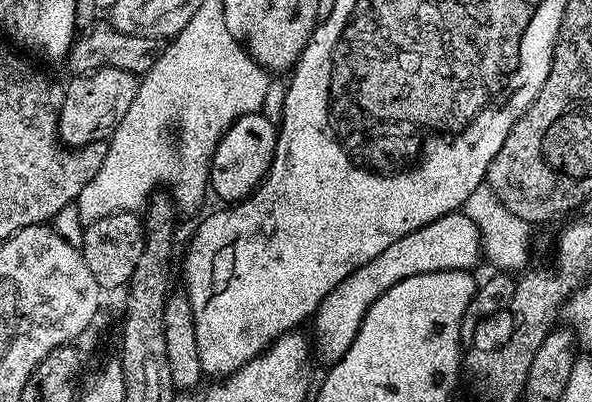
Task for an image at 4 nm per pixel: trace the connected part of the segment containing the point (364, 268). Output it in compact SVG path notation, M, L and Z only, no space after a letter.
M454 212L447 216L439 216L439 220L431 220L431 224L423 224L415 232L407 232L403 240L395 240L391 248L379 252L375 260L367 260L355 272L351 272L345 280L335 284L331 292L319 304L316 314L311 319L313 334L311 342L315 354L325 361L325 364L338 362L355 344L355 336L359 336L361 322L367 316L369 306L387 292L399 280L407 280L407 276L434 274L443 270L472 271L477 261L482 261L481 233L479 228L463 212Z

